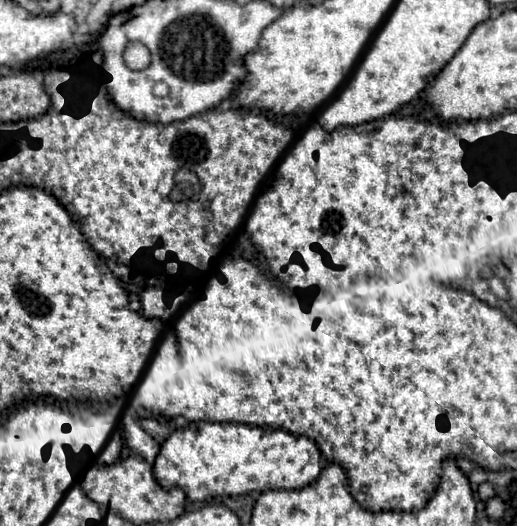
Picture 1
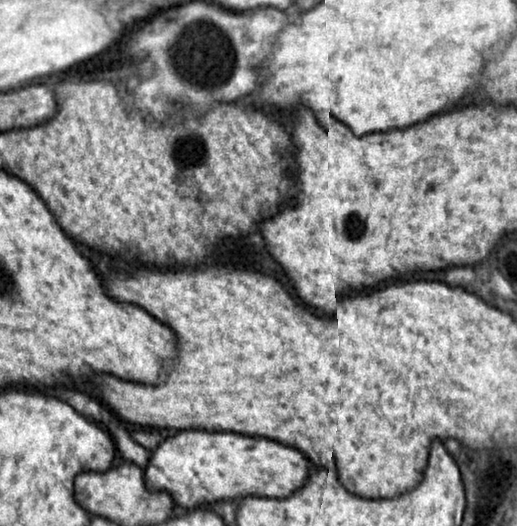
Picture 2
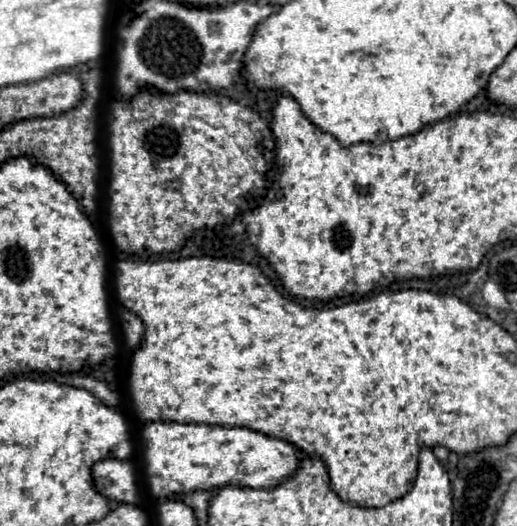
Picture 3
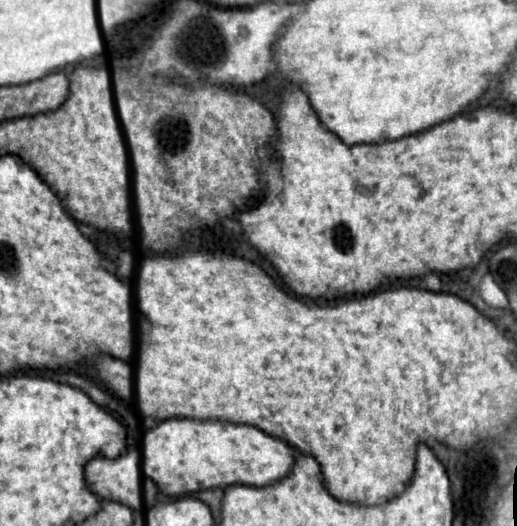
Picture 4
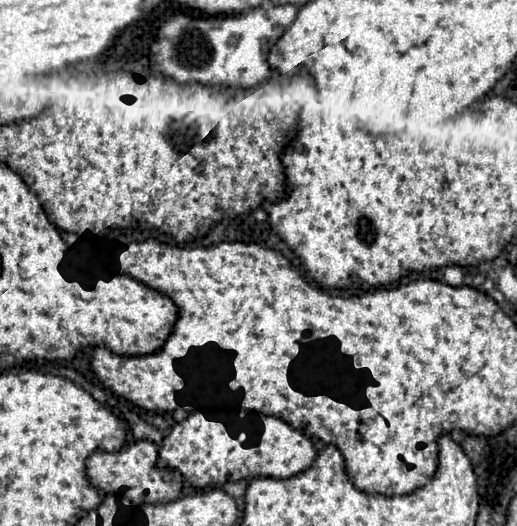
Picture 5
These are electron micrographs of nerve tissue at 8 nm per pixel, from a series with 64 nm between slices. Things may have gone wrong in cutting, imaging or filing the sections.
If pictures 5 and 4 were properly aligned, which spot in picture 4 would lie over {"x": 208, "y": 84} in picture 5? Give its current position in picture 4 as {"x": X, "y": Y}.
{"x": 217, "y": 78}

